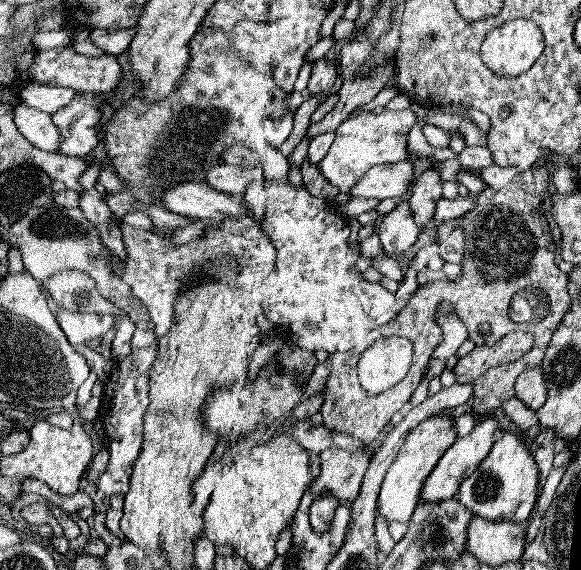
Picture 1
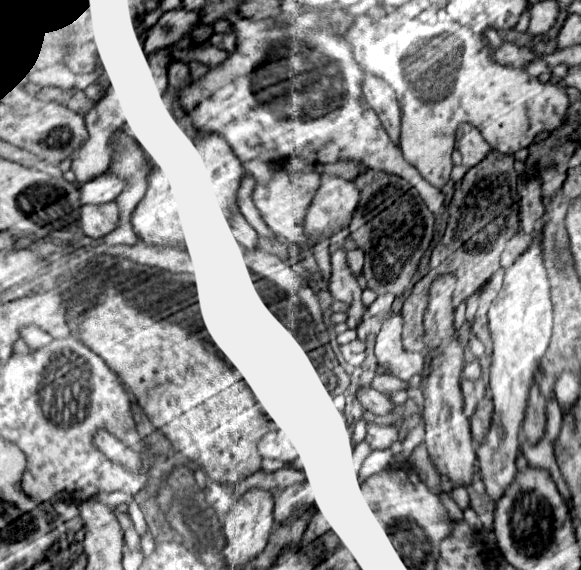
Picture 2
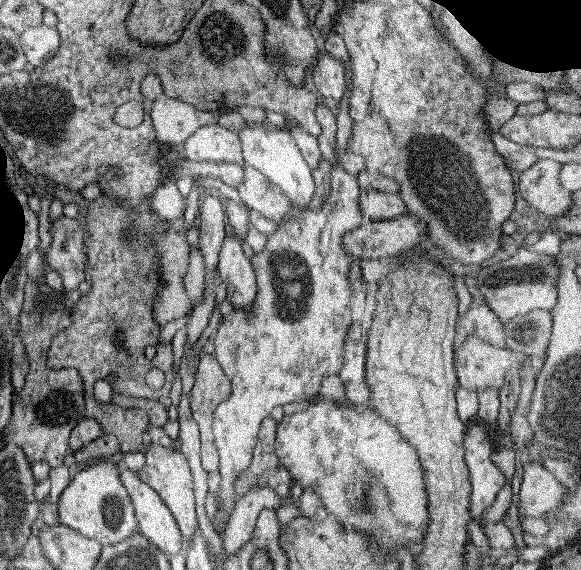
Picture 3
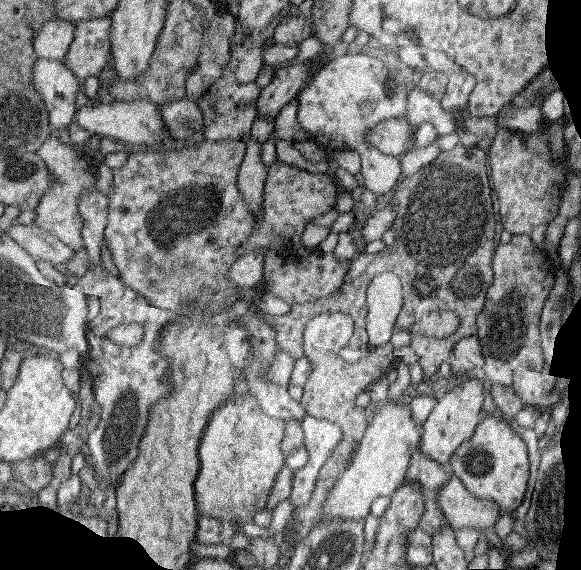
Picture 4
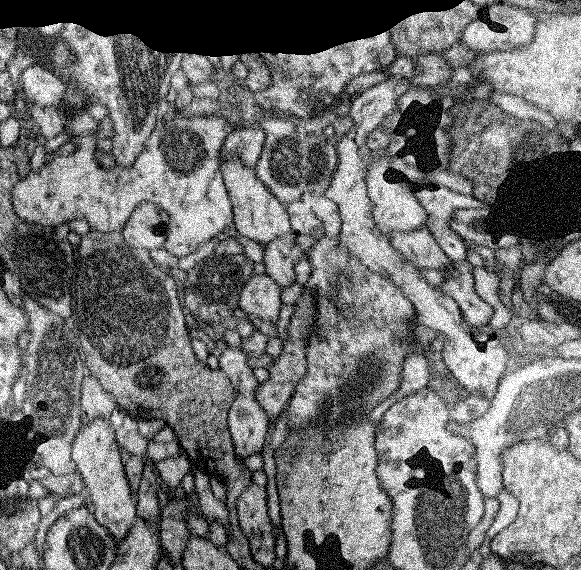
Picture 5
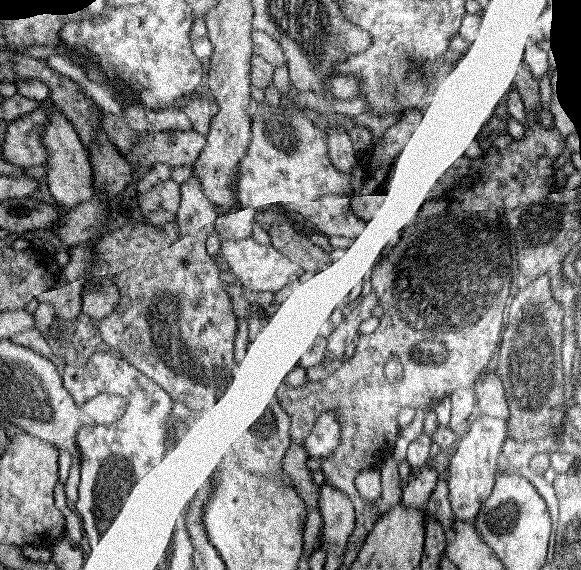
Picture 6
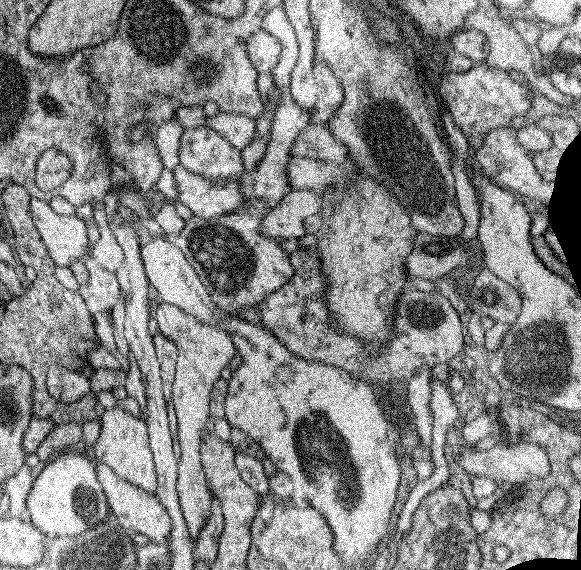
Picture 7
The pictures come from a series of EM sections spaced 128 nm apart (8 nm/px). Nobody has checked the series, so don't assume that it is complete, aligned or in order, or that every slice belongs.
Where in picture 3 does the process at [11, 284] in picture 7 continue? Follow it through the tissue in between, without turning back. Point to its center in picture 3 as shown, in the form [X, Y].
[63, 256]

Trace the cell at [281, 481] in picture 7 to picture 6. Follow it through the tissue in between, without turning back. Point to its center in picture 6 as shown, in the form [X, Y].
[327, 435]

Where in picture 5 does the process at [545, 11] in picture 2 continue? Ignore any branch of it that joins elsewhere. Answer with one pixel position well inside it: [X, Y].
[178, 169]

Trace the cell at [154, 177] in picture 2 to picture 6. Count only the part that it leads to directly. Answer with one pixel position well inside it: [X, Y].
[71, 173]

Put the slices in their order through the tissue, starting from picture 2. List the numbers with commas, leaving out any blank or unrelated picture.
2, 5, 6, 4, 1, 3, 7

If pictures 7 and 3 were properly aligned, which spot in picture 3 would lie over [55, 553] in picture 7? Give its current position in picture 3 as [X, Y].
[87, 557]

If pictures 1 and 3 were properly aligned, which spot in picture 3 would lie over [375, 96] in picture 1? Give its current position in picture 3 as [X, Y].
[270, 97]

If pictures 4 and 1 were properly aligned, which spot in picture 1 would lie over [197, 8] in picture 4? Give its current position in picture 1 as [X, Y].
[221, 65]

